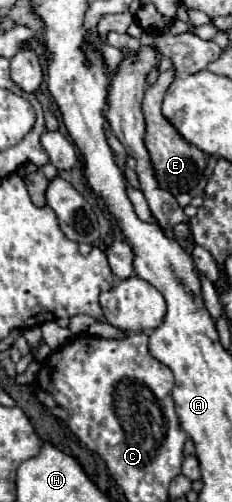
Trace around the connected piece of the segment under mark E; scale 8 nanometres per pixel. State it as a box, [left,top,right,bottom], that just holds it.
[143,70,207,196]

